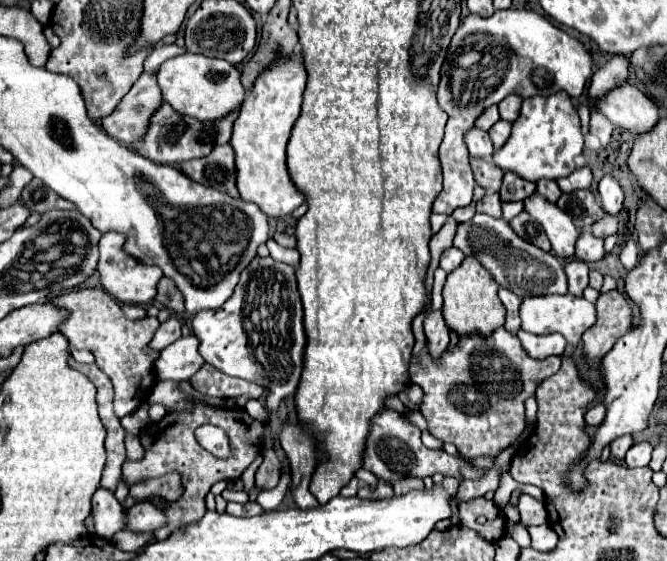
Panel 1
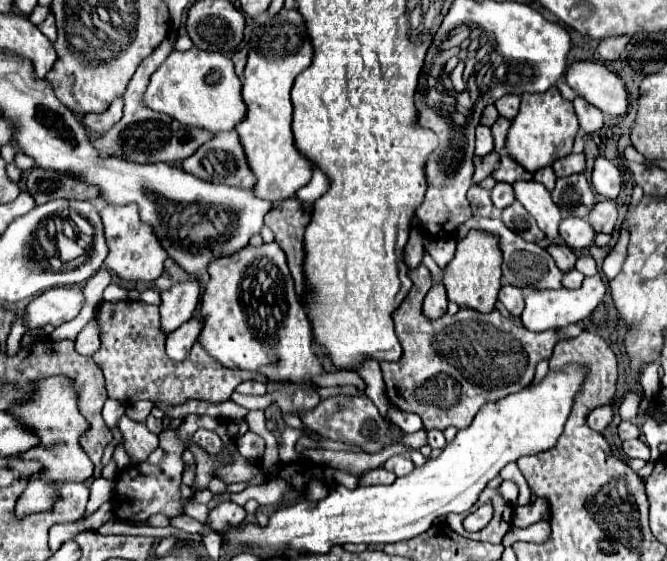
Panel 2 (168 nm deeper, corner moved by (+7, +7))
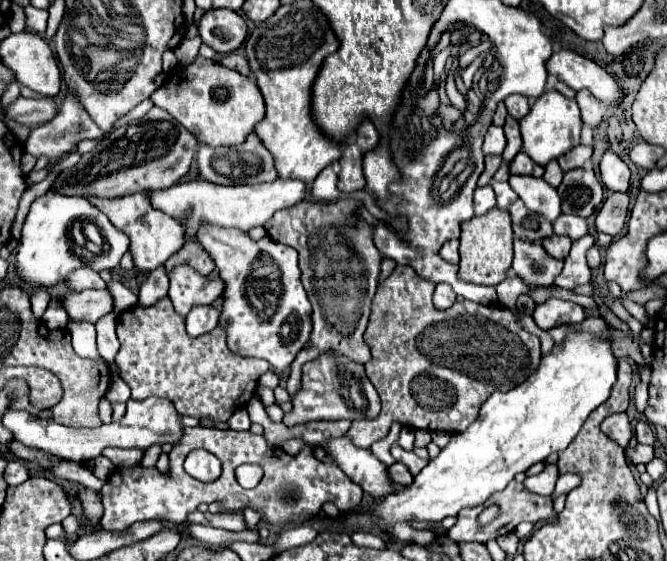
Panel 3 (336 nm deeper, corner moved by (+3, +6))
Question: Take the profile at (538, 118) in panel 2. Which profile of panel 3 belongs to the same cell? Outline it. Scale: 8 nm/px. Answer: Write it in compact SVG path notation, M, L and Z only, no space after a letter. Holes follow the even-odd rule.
M548 91L540 95L532 105L530 113L520 119L520 133L522 133L522 151L538 165L546 165L572 147L580 143L580 129L582 129L582 119L580 119L580 109L574 99L566 99L558 91Z

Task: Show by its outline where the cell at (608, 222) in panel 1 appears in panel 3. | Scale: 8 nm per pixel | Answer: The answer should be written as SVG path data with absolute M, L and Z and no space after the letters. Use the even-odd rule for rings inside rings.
M612 193L596 215L596 229L608 235L618 235L624 227L626 211L628 211L628 195Z

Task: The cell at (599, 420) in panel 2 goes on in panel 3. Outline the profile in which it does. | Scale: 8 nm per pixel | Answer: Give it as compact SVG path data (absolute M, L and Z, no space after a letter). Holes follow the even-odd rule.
M614 413L614 415L606 417L600 427L610 439L614 439L622 447L626 447L630 437L632 437L632 427L630 427L630 421L628 421L626 413Z

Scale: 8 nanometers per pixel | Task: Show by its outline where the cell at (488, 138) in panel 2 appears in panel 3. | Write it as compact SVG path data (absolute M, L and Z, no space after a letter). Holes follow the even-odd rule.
M492 125L486 133L486 139L484 139L484 147L482 147L484 155L502 155L504 145L506 145L506 137L504 137L502 127Z

